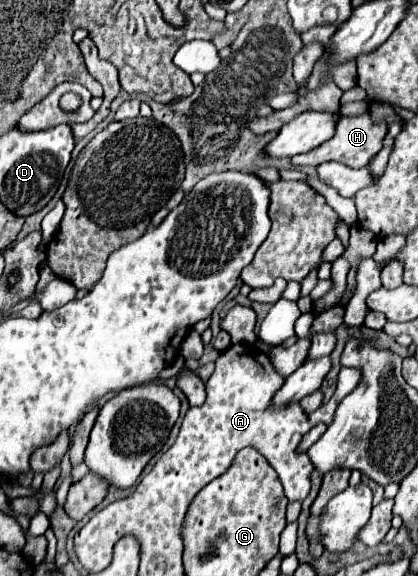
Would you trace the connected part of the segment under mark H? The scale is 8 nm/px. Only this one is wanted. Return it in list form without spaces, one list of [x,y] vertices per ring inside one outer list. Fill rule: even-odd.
[[[362,114],[362,116],[342,116],[336,124],[336,132],[330,140],[326,140],[324,144],[320,144],[316,150],[310,150],[308,154],[298,154],[292,158],[294,166],[320,166],[322,162],[340,162],[346,164],[350,168],[360,168],[366,166],[382,148],[382,140],[388,132],[388,124],[386,122],[372,122],[370,114]]]

